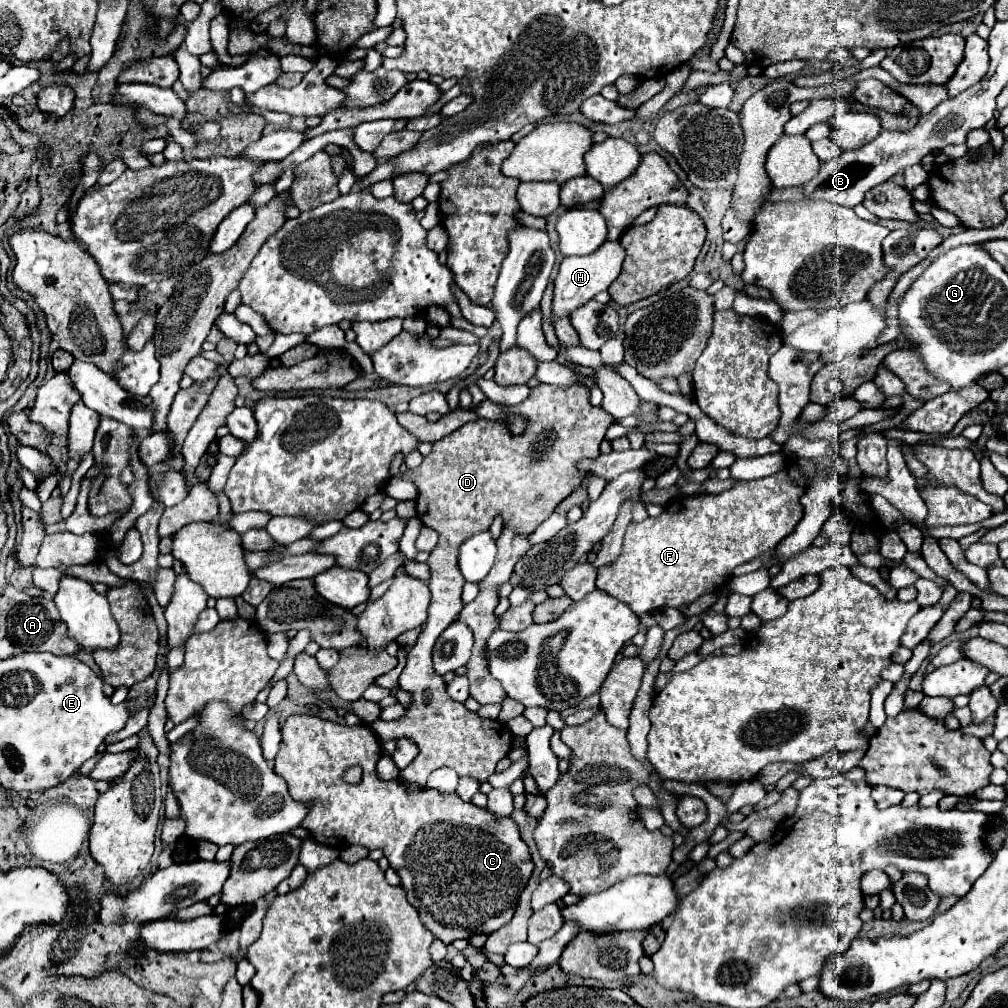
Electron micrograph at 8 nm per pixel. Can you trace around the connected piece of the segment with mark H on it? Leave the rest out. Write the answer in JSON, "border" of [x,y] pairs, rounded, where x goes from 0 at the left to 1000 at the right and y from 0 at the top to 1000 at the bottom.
{"border":[[[601,238],[591,250],[583,252],[583,254],[562,254],[556,260],[554,266],[554,274],[550,276],[550,290],[548,290],[548,315],[546,319],[550,321],[554,315],[565,313],[571,306],[575,306],[577,302],[581,302],[583,298],[587,298],[593,290],[603,288],[603,284],[613,276],[617,260],[619,260],[619,246],[615,244],[615,240],[605,240]]]}

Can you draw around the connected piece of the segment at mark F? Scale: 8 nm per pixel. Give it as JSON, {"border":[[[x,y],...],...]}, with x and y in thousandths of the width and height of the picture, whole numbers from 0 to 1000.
{"border":[[[808,454],[808,460],[812,462],[810,472],[800,472],[792,458],[780,458],[778,464],[766,472],[746,476],[746,478],[732,478],[726,486],[720,486],[716,490],[694,490],[694,492],[673,492],[667,496],[659,508],[653,514],[643,514],[635,520],[623,520],[621,532],[619,532],[619,542],[615,554],[605,560],[603,563],[597,563],[591,573],[593,585],[603,587],[605,591],[613,593],[615,597],[623,599],[633,611],[647,607],[651,603],[673,603],[679,597],[688,597],[690,593],[708,587],[712,581],[716,581],[724,571],[726,565],[738,558],[750,556],[754,552],[760,552],[764,546],[768,546],[794,518],[798,512],[794,492],[798,490],[800,482],[808,474],[819,474],[823,472],[825,466],[837,468],[835,472],[839,474],[839,484],[831,490],[829,500],[841,508],[847,510],[849,516],[853,516],[859,522],[865,522],[869,518],[869,512],[863,504],[863,490],[853,486],[855,474],[841,474],[841,462],[839,458],[833,456],[823,456],[823,454]]]}

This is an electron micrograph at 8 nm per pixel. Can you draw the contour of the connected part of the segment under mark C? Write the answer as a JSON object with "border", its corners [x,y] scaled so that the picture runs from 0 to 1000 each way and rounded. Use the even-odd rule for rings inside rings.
{"border":[[[304,708],[286,710],[280,718],[280,738],[272,766],[284,774],[290,792],[306,798],[306,810],[300,821],[304,821],[313,835],[329,841],[335,839],[339,843],[345,841],[345,837],[357,837],[365,843],[379,841],[387,859],[397,865],[405,895],[415,903],[423,921],[440,937],[478,925],[486,927],[504,917],[512,903],[512,893],[530,863],[524,839],[516,831],[512,815],[506,812],[490,812],[482,802],[458,796],[454,788],[440,790],[429,782],[407,788],[397,774],[379,776],[373,770],[377,746],[377,738],[363,718],[345,722]],[[349,760],[359,760],[361,764],[355,778],[345,778],[339,772]]]}

